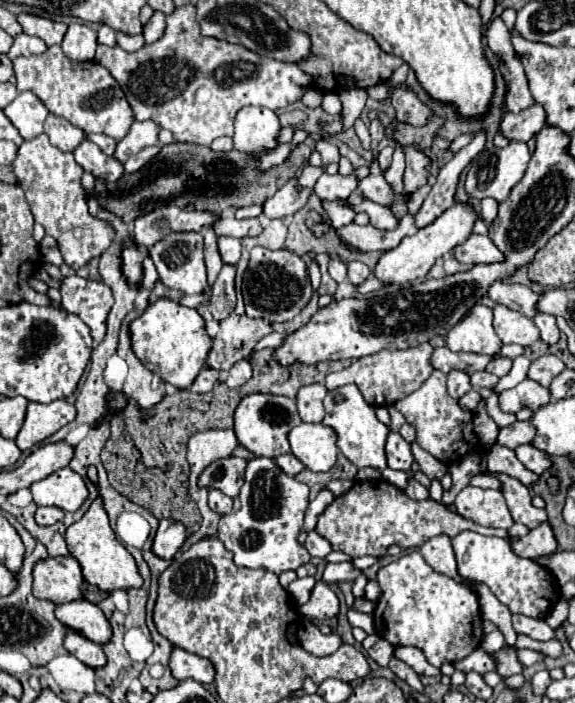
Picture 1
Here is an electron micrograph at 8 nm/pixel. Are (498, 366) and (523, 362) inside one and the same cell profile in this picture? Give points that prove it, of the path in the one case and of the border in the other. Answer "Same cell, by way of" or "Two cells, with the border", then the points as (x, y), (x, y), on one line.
Two cells, with the border (500, 377), (509, 374), (513, 365), (513, 361)

